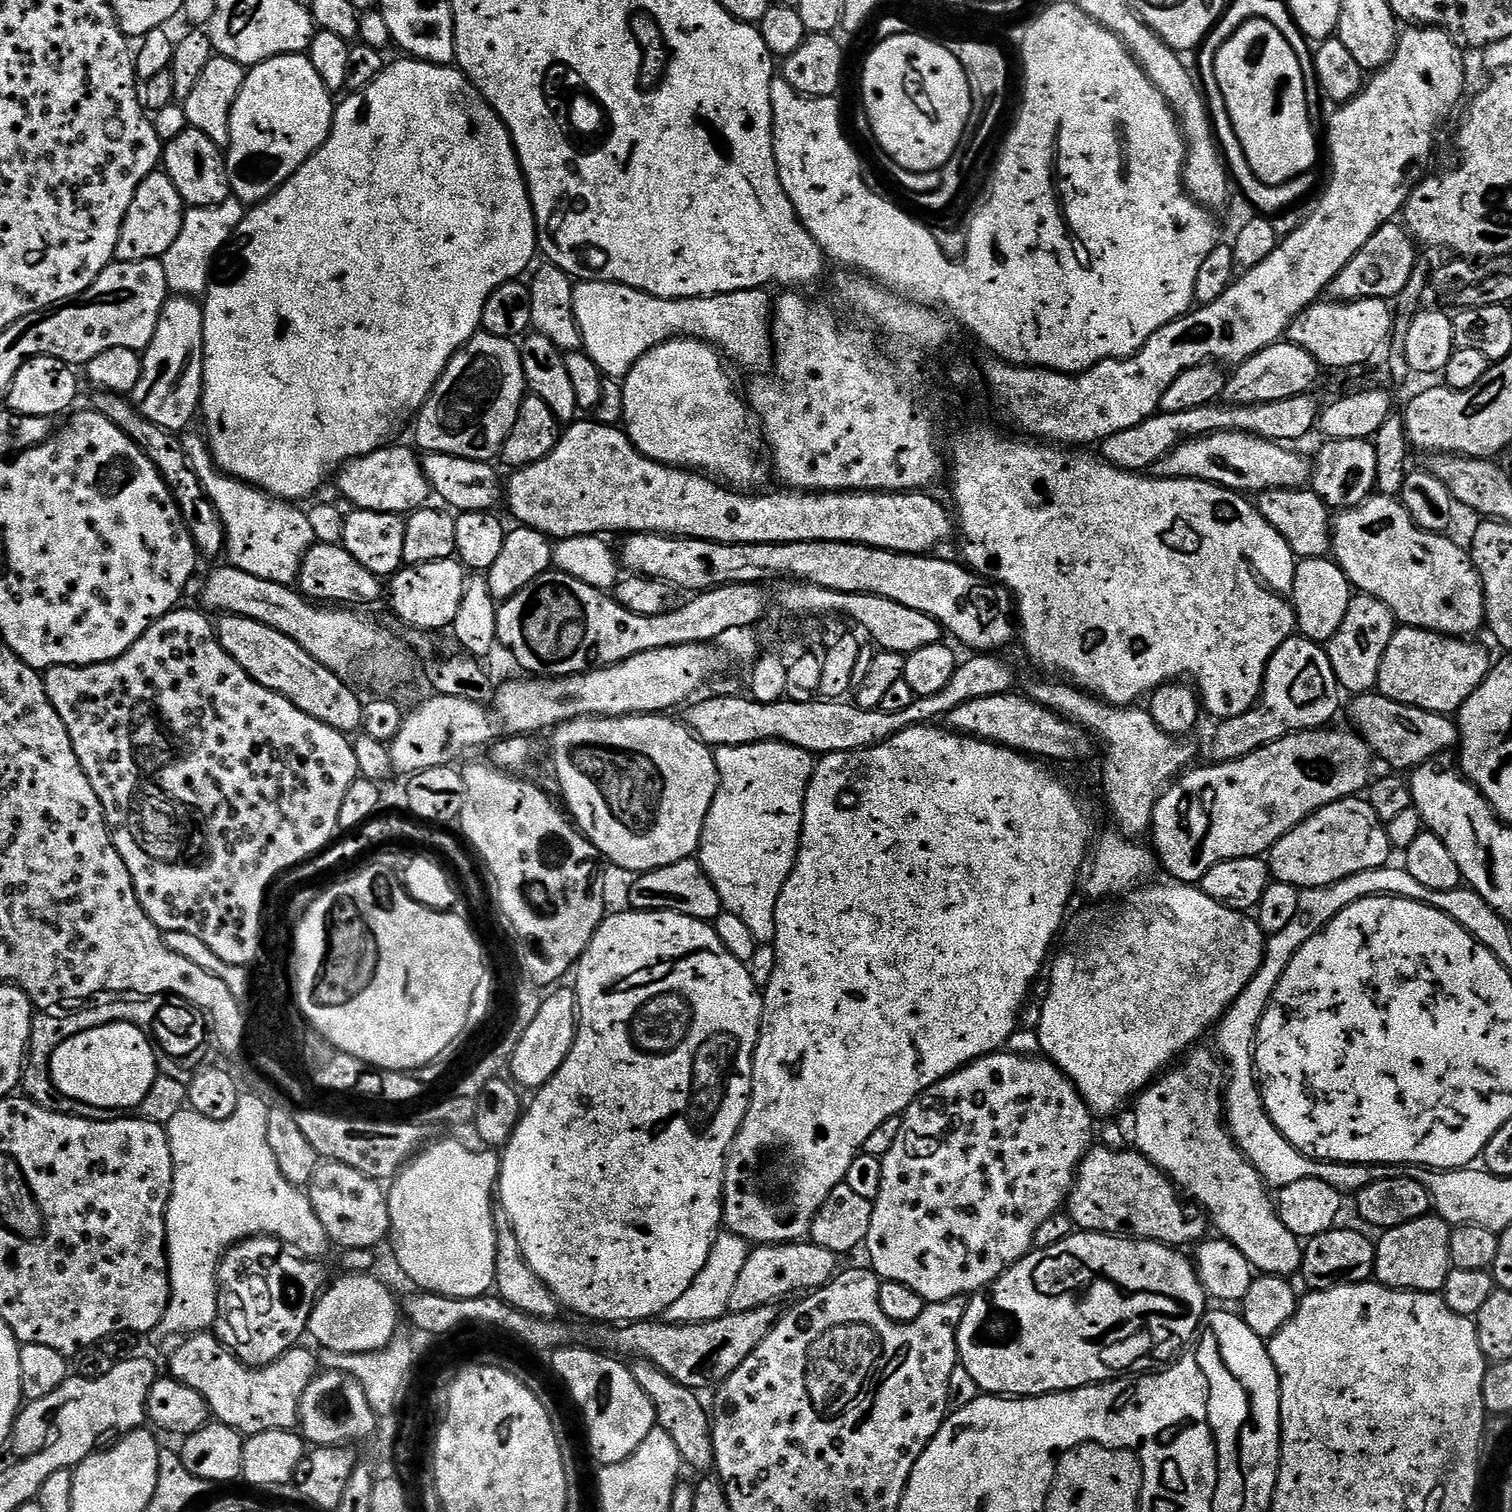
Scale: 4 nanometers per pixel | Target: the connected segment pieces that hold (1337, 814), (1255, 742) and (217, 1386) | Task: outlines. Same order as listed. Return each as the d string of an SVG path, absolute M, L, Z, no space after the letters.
M1349 798L1322 806L1313 816L1307 816L1270 849L1267 861L1273 881L1303 890L1324 888L1360 872L1383 868L1392 855L1385 821L1377 818L1367 799Z
M1293 634L1286 642L1282 642L1282 646L1278 646L1278 650L1274 650L1268 668L1264 671L1263 691L1266 694L1261 695L1255 708L1251 708L1246 714L1238 714L1238 718L1222 720L1215 725L1217 728L1213 730L1212 741L1208 744L1208 752L1215 763L1234 762L1262 746L1292 735L1293 732L1311 732L1331 725L1335 721L1332 719L1340 708L1340 696L1342 697L1342 689L1336 680L1327 651L1317 641L1308 640L1299 634Z
M211 1331L197 1332L181 1339L180 1344L172 1352L172 1361L168 1368L171 1379L190 1386L190 1390L198 1390L202 1398L206 1398L208 1411L219 1423L230 1426L235 1432L247 1438L254 1434L262 1434L266 1430L292 1430L300 1423L300 1403L306 1388L318 1375L318 1356L314 1351L297 1346L282 1354L274 1363L262 1368L250 1368L236 1359L236 1353L227 1348Z

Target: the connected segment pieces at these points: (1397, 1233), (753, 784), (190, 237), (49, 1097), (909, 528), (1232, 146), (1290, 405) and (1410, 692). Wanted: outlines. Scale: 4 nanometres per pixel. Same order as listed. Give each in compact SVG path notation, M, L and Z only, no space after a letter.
M1435 1214L1406 1222L1397 1228L1387 1229L1376 1245L1376 1271L1374 1280L1387 1288L1397 1288L1399 1292L1443 1293L1448 1273L1452 1271L1450 1258L1450 1238L1452 1228Z
M781 740L726 746L715 749L714 755L720 785L706 814L698 862L712 879L714 890L718 890L723 911L738 914L738 918L750 926L750 934L754 934L757 945L772 944L776 938L778 894L782 894L782 886L796 864L800 827L804 821L804 799L812 772L816 769L816 760L813 753L784 744Z
M230 198L218 206L188 208L185 211L178 238L174 238L174 246L170 246L170 250L166 250L162 258L166 270L166 282L175 295L203 297L208 291L208 281L214 271L214 261L221 249L231 240L236 227L242 222L245 211L245 205L235 198Z
M80 1008L74 1014L68 1014L64 1019L49 1019L42 1011L37 1011L32 1018L31 1042L26 1057L24 1076L21 1080L21 1089L27 1099L34 1101L36 1105L40 1105L43 1109L50 1110L52 1113L84 1117L87 1120L94 1121L116 1121L121 1119L121 1111L117 1108L94 1107L90 1106L89 1103L78 1102L77 1099L66 1098L54 1086L52 1072L49 1070L52 1051L58 1046L62 1046L62 1042L66 1042L66 1038L74 1038L74 1034L79 1034L81 1028L88 1028L88 1026L94 1026L94 1024L109 1020L112 1014L112 1010L103 1010L102 1008Z
M577 419L569 423L559 433L554 450L546 454L538 462L528 464L524 468L517 468L511 473L508 484L506 480L506 500L508 496L508 508L516 519L517 525L538 530L543 536L553 541L574 538L575 536L595 536L597 534L608 534L604 532L624 532L623 534L659 534L661 536L675 536L690 540L709 540L719 544L793 544L794 542L810 542L811 540L825 540L826 542L842 542L843 544L865 544L871 548L881 548L887 552L901 552L911 556L923 556L937 551L936 544L948 540L954 536L954 516L947 507L943 508L934 497L928 496L927 491L913 490L911 492L805 492L803 490L780 490L784 492L772 492L769 496L739 496L739 491L729 490L721 486L715 479L704 474L697 474L692 470L685 470L671 464L660 464L648 456L643 456L639 450L632 445L632 439L628 433L619 427L602 424L595 419Z
M1202 41L1198 49L1198 55L1195 57L1196 64L1200 67L1200 76L1198 72L1198 84L1204 94L1204 102L1208 105L1208 114L1212 117L1212 131L1214 139L1222 153L1222 159L1230 173L1231 179L1238 187L1244 191L1244 196L1250 203L1256 207L1255 211L1260 214L1272 214L1268 212L1280 212L1283 208L1288 208L1291 204L1296 204L1303 198L1307 192L1315 193L1316 180L1315 175L1309 174L1306 176L1299 176L1285 184L1267 184L1262 182L1254 174L1254 170L1250 170L1250 166L1244 157L1242 150L1242 142L1238 142L1238 138L1232 129L1232 123L1228 117L1226 110L1226 98L1222 98L1222 90L1218 86L1218 74L1216 73L1216 55L1220 48L1208 48L1208 43Z
M1305 394L1261 404L1213 402L1194 410L1178 410L1178 414L1157 411L1156 415L1138 422L1138 426L1130 426L1130 430L1118 430L1118 434L1110 434L1110 438L1099 441L1098 454L1107 464L1113 464L1124 472L1144 474L1155 464L1162 462L1162 458L1169 456L1184 441L1197 440L1200 436L1213 436L1216 432L1245 432L1277 442L1304 440L1317 427L1322 407L1321 401L1316 401L1314 397L1315 395Z
M1397 627L1396 633L1390 638L1390 644L1386 646L1386 654L1382 654L1382 666L1378 670L1379 695L1422 710L1459 713L1466 698L1478 690L1490 667L1487 650L1472 643L1476 642L1459 636L1444 636L1441 632L1427 632L1424 628Z

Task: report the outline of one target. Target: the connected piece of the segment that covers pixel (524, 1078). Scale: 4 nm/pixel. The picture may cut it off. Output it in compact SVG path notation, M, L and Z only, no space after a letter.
M564 986L553 987L549 991L553 992L544 996L542 1006L538 1006L534 1022L530 1022L526 1034L522 1034L522 1042L518 1042L512 1059L508 1062L507 1071L521 1089L538 1090L546 1082L550 1082L550 1078L554 1078L554 1074L562 1066L562 1062L568 1057L576 1041L578 1023L576 989L572 986L560 987Z

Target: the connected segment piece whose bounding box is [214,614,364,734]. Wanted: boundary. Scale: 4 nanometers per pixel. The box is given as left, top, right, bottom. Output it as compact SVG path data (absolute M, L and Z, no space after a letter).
M227 614L221 615L214 627L222 650L226 650L226 654L230 654L230 658L234 658L234 662L254 678L254 682L266 686L266 690L282 694L294 702L298 710L310 714L310 718L318 718L318 722L326 722L326 726L339 732L352 734L363 725L364 704L356 697L359 695L349 684L344 684L342 678L306 654L298 642L286 638L286 634L262 622L254 622L254 618Z

